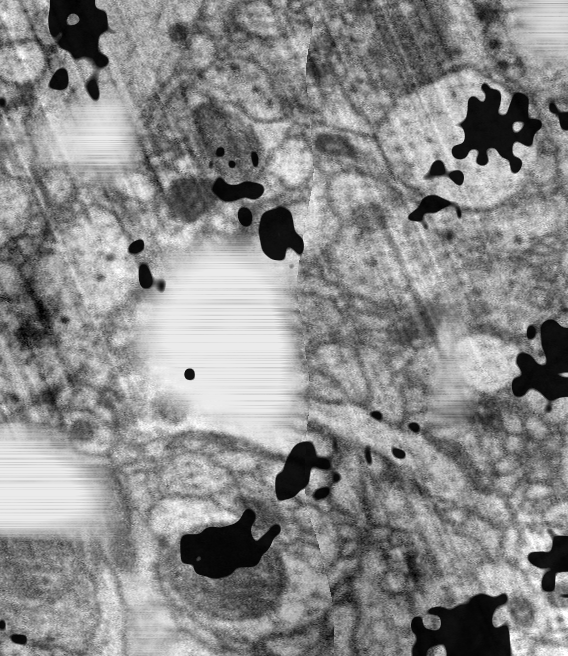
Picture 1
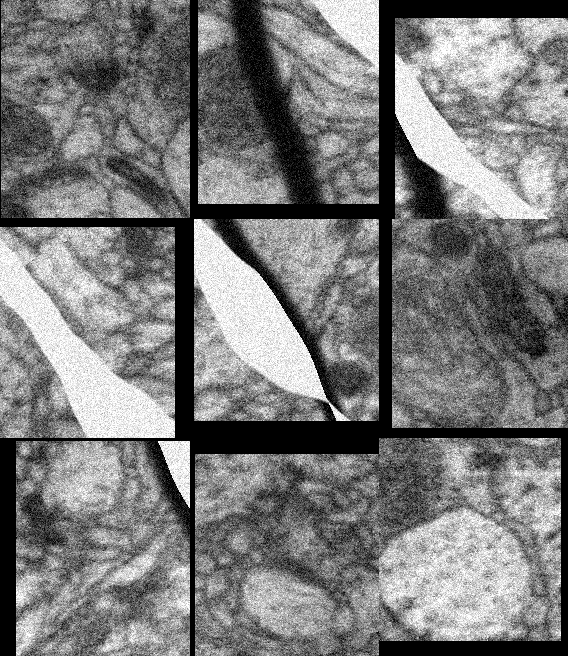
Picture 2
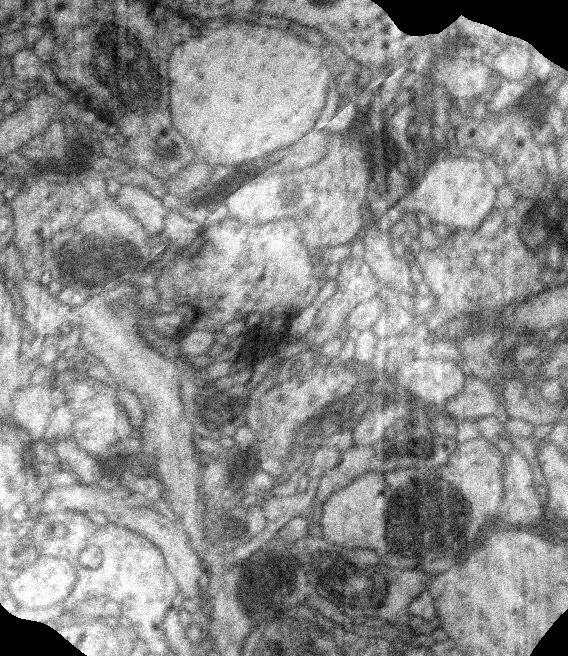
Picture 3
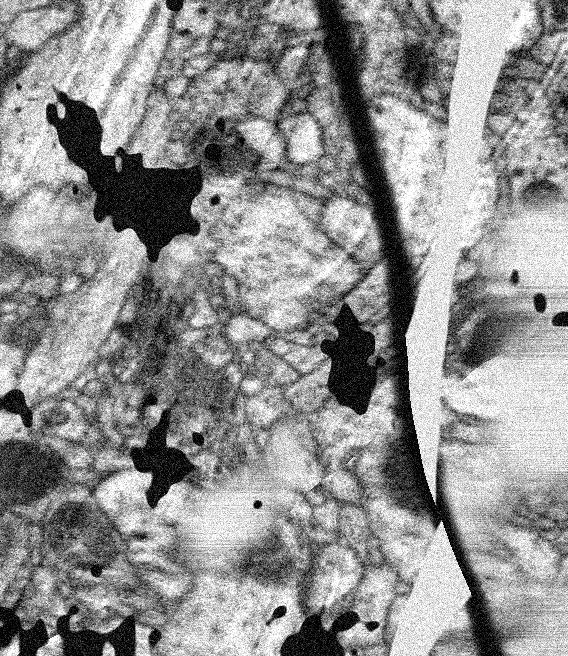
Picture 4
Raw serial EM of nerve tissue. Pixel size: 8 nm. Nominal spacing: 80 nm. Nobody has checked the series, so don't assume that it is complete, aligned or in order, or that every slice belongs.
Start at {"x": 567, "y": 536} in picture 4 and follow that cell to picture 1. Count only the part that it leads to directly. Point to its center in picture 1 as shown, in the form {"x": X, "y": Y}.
{"x": 567, "y": 513}

